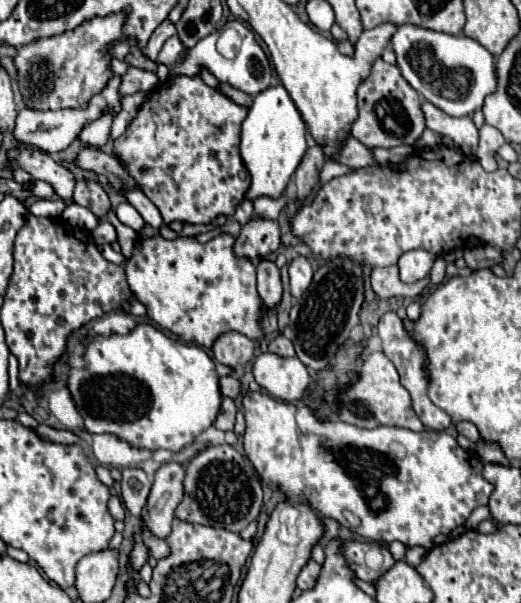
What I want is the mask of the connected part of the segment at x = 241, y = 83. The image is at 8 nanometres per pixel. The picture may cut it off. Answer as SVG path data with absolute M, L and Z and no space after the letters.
M229 20L229 22L225 24L225 28L237 28L237 32L239 32L241 38L243 38L241 50L239 50L239 54L237 54L233 60L223 58L223 56L217 52L215 42L217 42L219 34L215 32L215 34L205 36L205 38L203 38L197 46L193 46L189 52L185 52L183 60L179 60L175 66L171 66L171 72L169 72L169 74L171 74L171 76L175 76L175 74L193 76L193 66L199 66L199 64L201 64L201 66L209 68L211 74L215 74L215 78L217 78L219 82L231 84L233 88L237 88L237 90L241 90L241 92L245 92L245 94L249 94L249 96L257 96L259 92L263 92L263 90L269 88L269 84L271 84L271 66L269 66L267 54L263 52L263 48L261 48L259 42L255 40L255 34L253 34L243 22L239 22L239 20Z

